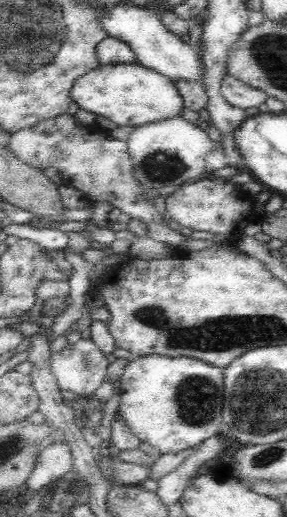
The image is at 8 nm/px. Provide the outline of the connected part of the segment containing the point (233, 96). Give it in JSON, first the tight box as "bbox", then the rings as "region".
{"bbox":[220,73,269,111],"region":[[[229,73],[221,76],[220,93],[231,106],[243,111],[247,108],[259,108],[269,97],[262,90],[233,78]]]}

